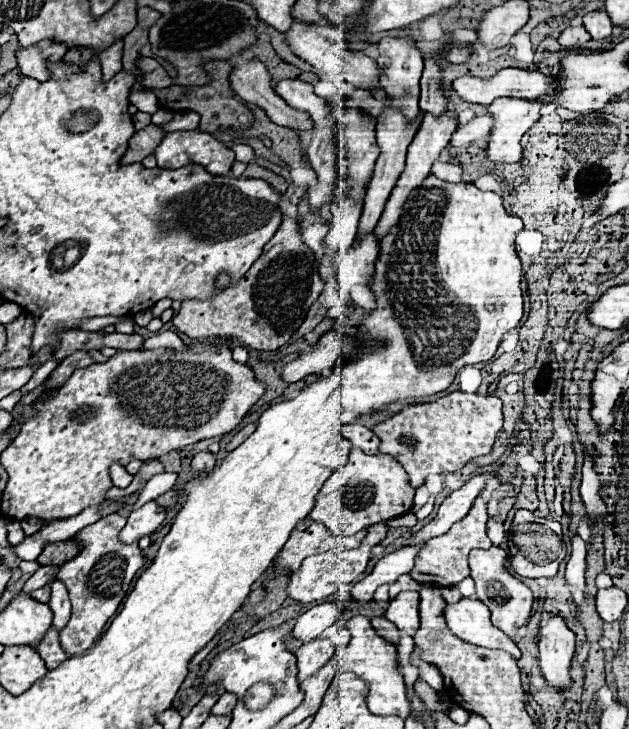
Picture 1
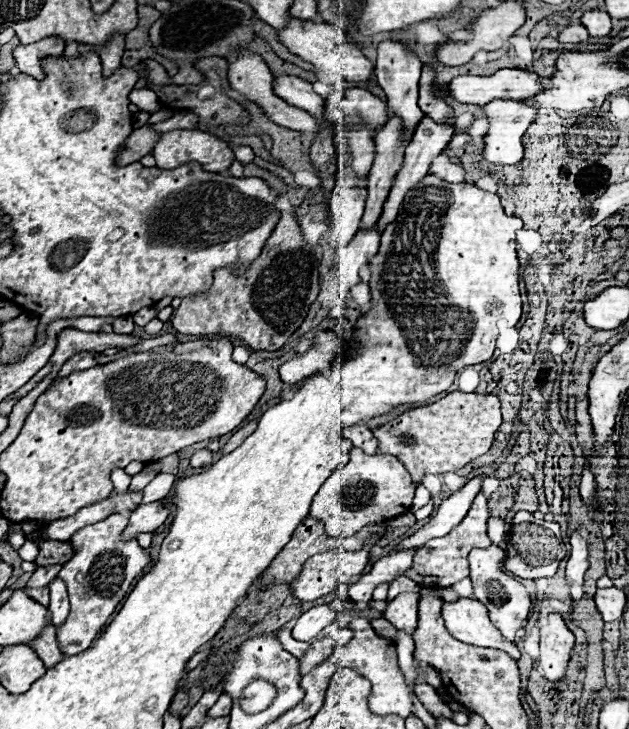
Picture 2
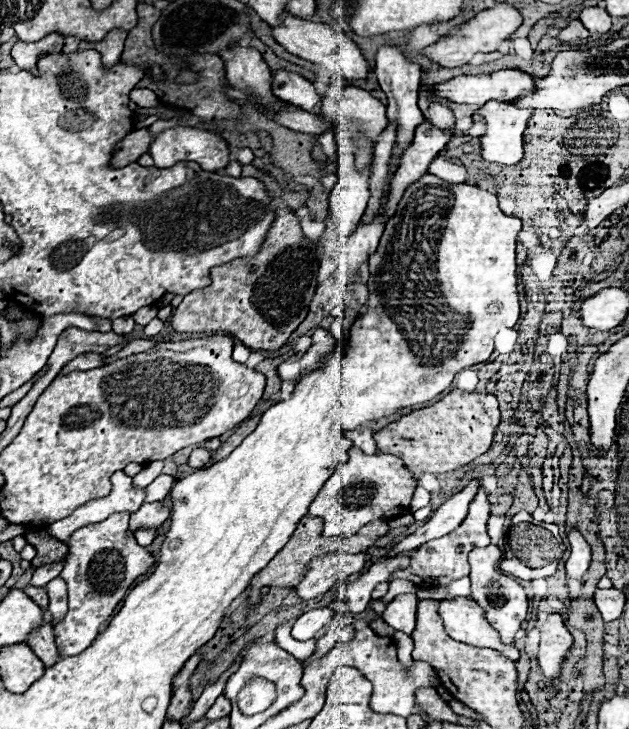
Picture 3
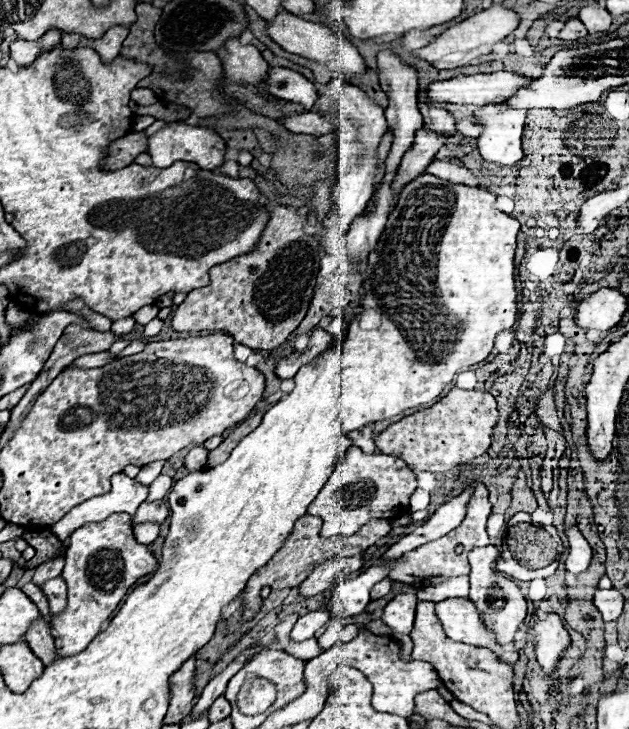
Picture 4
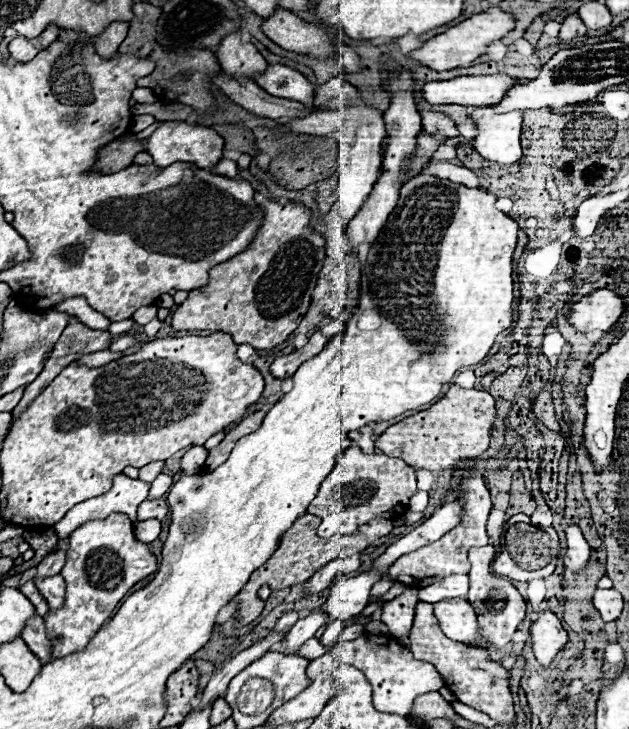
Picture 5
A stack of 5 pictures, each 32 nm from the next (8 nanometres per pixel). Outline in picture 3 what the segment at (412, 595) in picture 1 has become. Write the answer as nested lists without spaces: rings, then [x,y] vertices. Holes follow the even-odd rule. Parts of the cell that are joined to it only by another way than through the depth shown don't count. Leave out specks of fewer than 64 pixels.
[[[398,594],[384,610],[382,618],[400,632],[412,634],[416,628],[416,606],[418,606],[418,596],[416,594]]]

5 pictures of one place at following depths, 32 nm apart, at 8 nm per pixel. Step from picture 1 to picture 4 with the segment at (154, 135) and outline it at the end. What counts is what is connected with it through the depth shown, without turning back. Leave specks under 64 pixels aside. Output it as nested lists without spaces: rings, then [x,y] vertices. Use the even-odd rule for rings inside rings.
[[[130,132],[118,142],[110,144],[108,158],[104,162],[106,170],[120,170],[134,162],[134,158],[148,150],[148,136],[144,132]]]

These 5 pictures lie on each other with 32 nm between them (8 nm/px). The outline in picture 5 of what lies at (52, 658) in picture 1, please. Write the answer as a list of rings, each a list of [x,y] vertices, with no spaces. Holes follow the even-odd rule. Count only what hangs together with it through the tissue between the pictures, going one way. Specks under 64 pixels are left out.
[[[40,616],[30,618],[30,622],[26,622],[26,628],[22,632],[22,638],[28,644],[28,648],[42,662],[50,662],[52,660],[52,642],[46,636],[46,626],[44,626],[44,620]]]

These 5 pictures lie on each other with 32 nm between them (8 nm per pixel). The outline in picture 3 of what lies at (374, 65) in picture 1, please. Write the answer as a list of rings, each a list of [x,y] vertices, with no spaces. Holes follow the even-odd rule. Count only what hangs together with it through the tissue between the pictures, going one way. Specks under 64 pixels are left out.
[[[286,14],[284,22],[280,26],[272,28],[272,34],[288,52],[292,52],[308,62],[318,64],[332,78],[340,76],[346,80],[364,80],[370,72],[370,62],[360,54],[358,46],[354,42],[350,42],[342,32],[334,30],[328,24],[316,24],[316,22],[308,22],[308,20]]]

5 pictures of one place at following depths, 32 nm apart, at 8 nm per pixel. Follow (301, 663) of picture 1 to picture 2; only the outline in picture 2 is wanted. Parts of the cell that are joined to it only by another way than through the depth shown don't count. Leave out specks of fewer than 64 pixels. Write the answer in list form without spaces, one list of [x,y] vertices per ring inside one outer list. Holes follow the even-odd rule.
[[[318,638],[310,644],[310,648],[300,656],[300,676],[306,676],[314,666],[320,666],[332,652],[334,652],[332,638]]]

